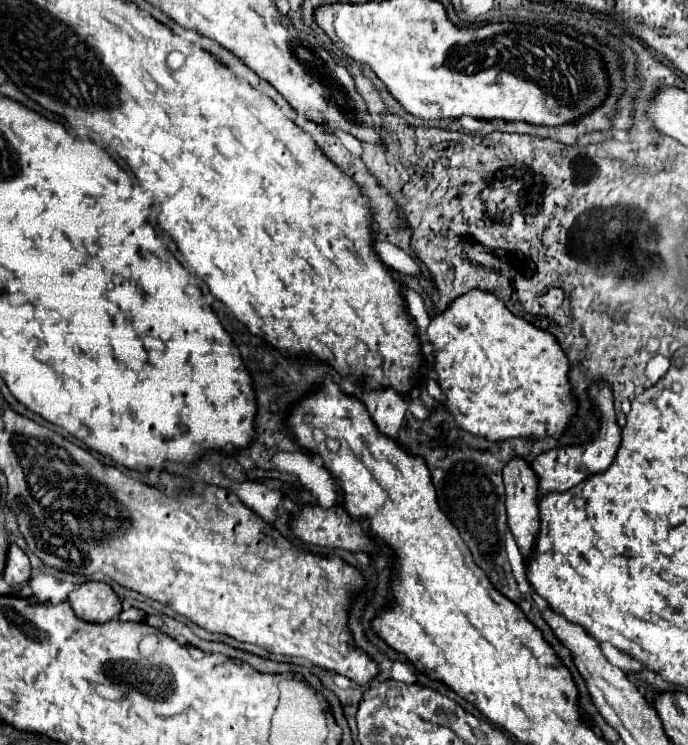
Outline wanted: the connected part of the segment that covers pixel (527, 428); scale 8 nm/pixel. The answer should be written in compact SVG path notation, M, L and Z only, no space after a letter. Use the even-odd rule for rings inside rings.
M473 289L455 299L445 313L431 321L427 337L435 347L433 369L439 375L441 391L447 395L445 409L455 417L455 423L463 431L485 437L487 441L505 441L517 437L559 439L571 427L571 419L577 415L577 401L567 377L567 355L551 333L513 315L493 293Z

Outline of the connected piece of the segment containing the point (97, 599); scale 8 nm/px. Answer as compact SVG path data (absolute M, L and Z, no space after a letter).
M103 581L81 583L75 591L69 593L67 601L79 619L93 623L105 623L117 619L117 615L121 613L119 597Z

